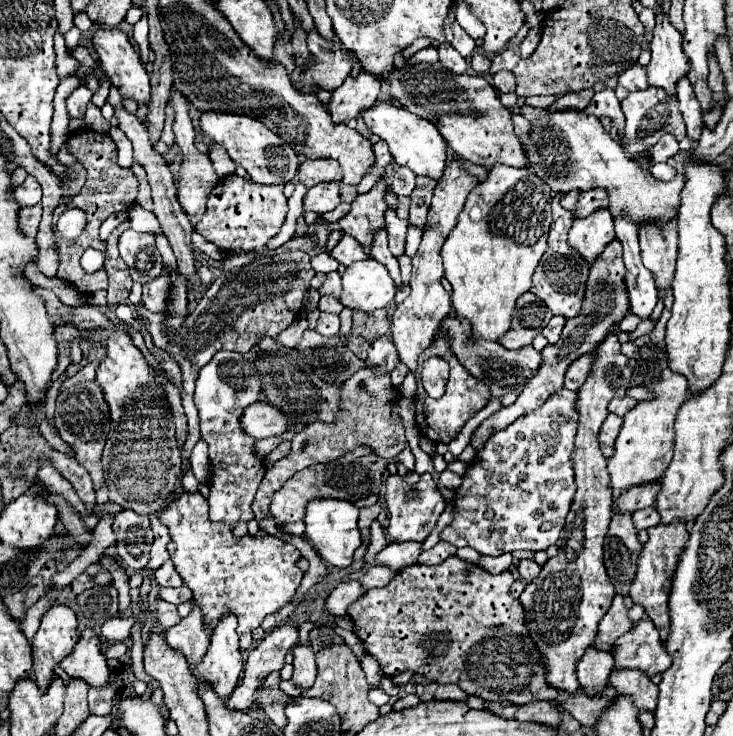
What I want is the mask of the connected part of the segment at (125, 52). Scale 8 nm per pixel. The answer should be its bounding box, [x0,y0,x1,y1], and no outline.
[93,30,151,106]

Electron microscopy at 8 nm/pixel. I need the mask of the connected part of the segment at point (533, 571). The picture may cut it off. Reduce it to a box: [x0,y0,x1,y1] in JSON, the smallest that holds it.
[519,560,539,582]

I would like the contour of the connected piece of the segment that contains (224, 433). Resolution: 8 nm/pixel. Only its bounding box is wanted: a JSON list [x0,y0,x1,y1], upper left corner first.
[195,352,265,528]

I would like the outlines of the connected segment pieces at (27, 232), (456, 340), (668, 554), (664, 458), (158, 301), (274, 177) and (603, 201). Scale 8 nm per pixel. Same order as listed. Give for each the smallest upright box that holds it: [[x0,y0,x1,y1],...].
[[19,204,41,238],[441,318,543,398],[629,520,689,642],[607,344,687,492],[143,274,169,312],[201,112,299,184],[575,190,609,218]]

